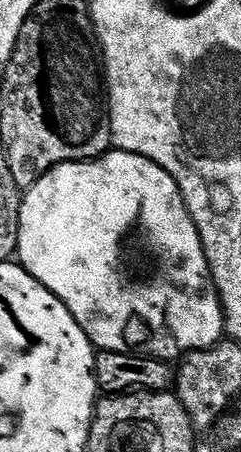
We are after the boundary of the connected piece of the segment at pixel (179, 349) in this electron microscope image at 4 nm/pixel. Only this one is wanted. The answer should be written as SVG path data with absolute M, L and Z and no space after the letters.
M108 151L99 159L91 159L85 163L62 163L52 168L46 175L40 176L25 192L22 212L20 213L19 243L16 252L17 262L40 285L44 285L64 305L68 305L68 313L76 317L80 329L89 337L99 352L115 351L121 355L136 354L153 357L163 361L173 360L173 355L185 356L192 351L204 351L208 347L217 347L224 339L224 312L222 300L218 298L218 289L210 278L210 266L202 248L202 238L198 226L190 211L186 208L184 197L176 185L176 181L160 165L148 161L148 157L140 157L136 153L124 151Z

